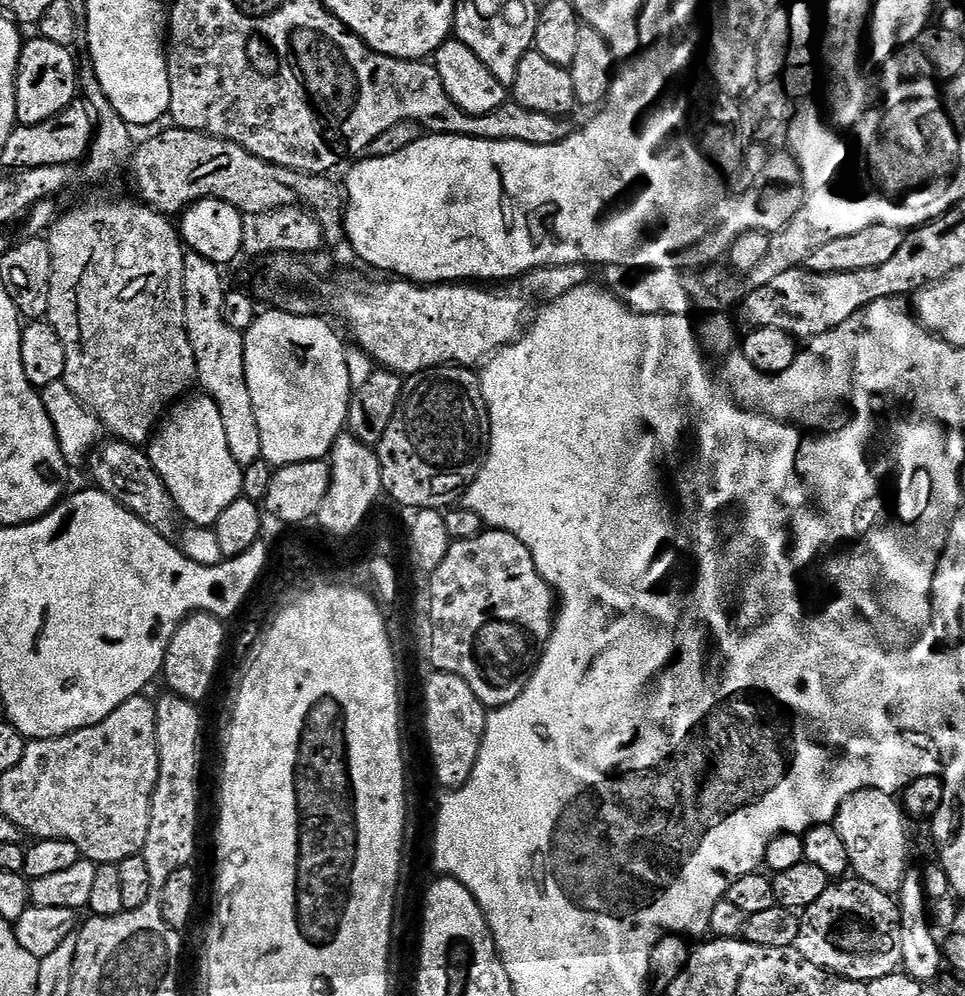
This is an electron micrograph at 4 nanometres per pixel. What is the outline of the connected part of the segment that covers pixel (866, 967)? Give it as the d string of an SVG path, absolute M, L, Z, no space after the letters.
M844 878L829 883L822 898L803 909L794 946L802 958L835 976L845 976L851 980L891 976L901 967L899 919L897 901L889 893L870 886L864 880Z

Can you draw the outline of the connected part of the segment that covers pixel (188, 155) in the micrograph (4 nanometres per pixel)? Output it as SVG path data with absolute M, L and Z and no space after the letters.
M168 126L165 132L152 136L135 145L134 155L130 161L132 176L136 179L136 188L140 191L139 199L149 208L165 214L183 213L189 204L195 204L198 200L221 200L230 202L245 216L260 214L262 212L276 211L279 208L303 206L310 210L317 223L321 225L325 233L330 234L344 223L344 209L346 196L341 185L336 184L327 175L312 175L310 173L295 172L282 166L263 161L262 158L250 154L249 150L232 141L220 140L218 137L209 136L206 132L191 132L175 126Z

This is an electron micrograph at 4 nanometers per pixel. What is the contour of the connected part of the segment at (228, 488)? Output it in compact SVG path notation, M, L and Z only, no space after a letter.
M207 394L185 395L167 409L150 437L146 451L162 478L166 490L174 498L179 515L197 528L212 528L217 518L245 491L245 469L234 462L222 427L222 414Z

